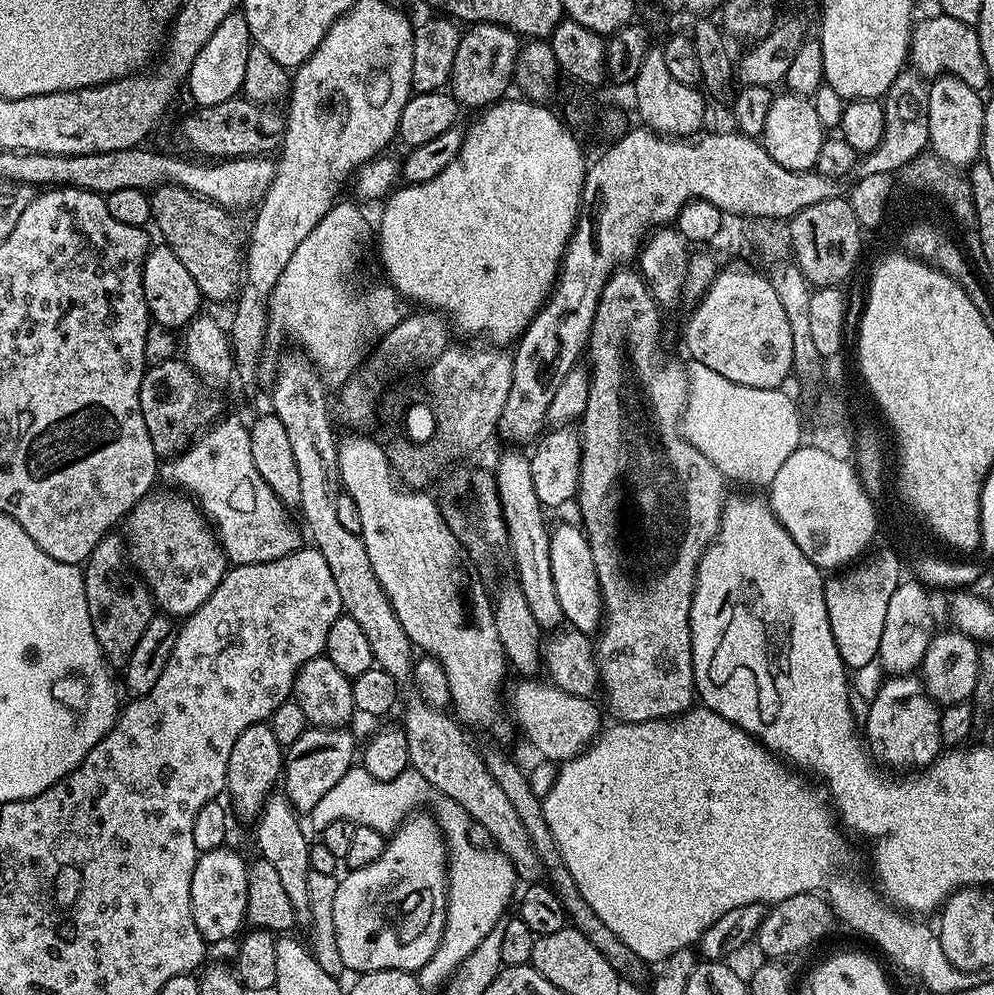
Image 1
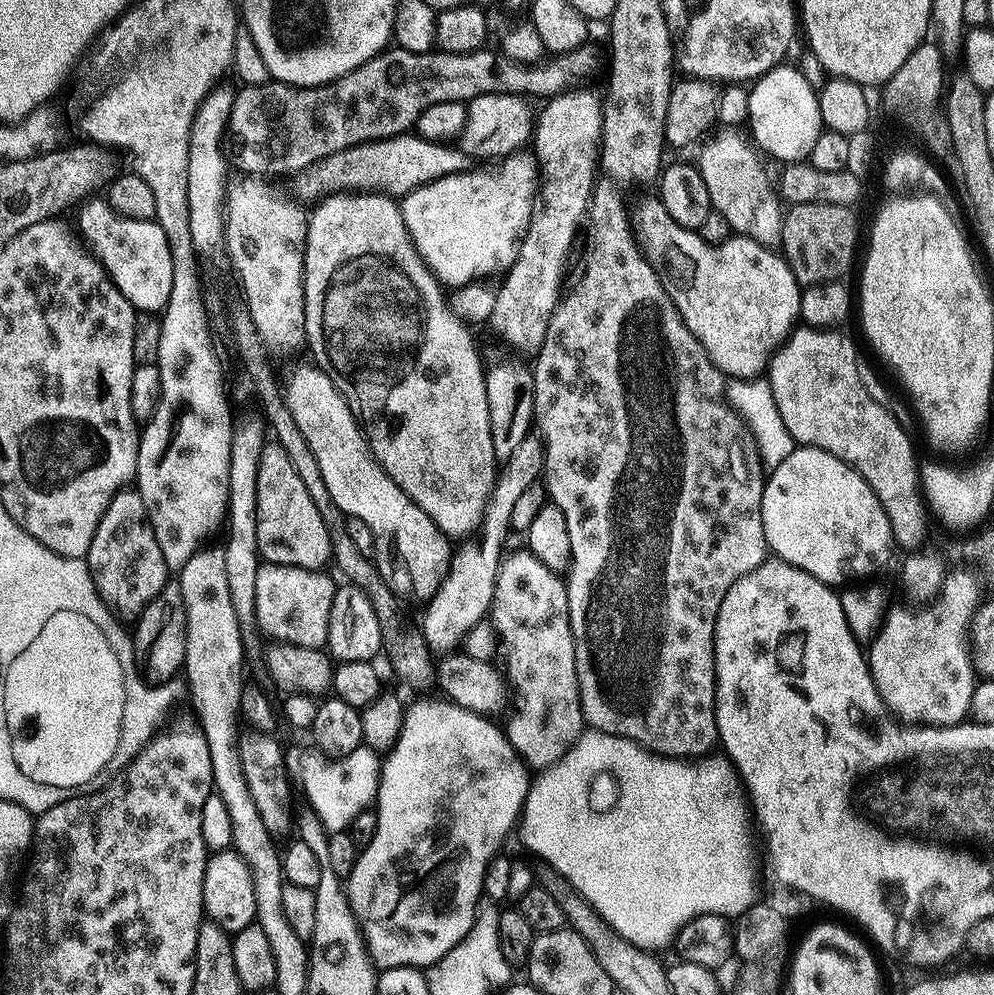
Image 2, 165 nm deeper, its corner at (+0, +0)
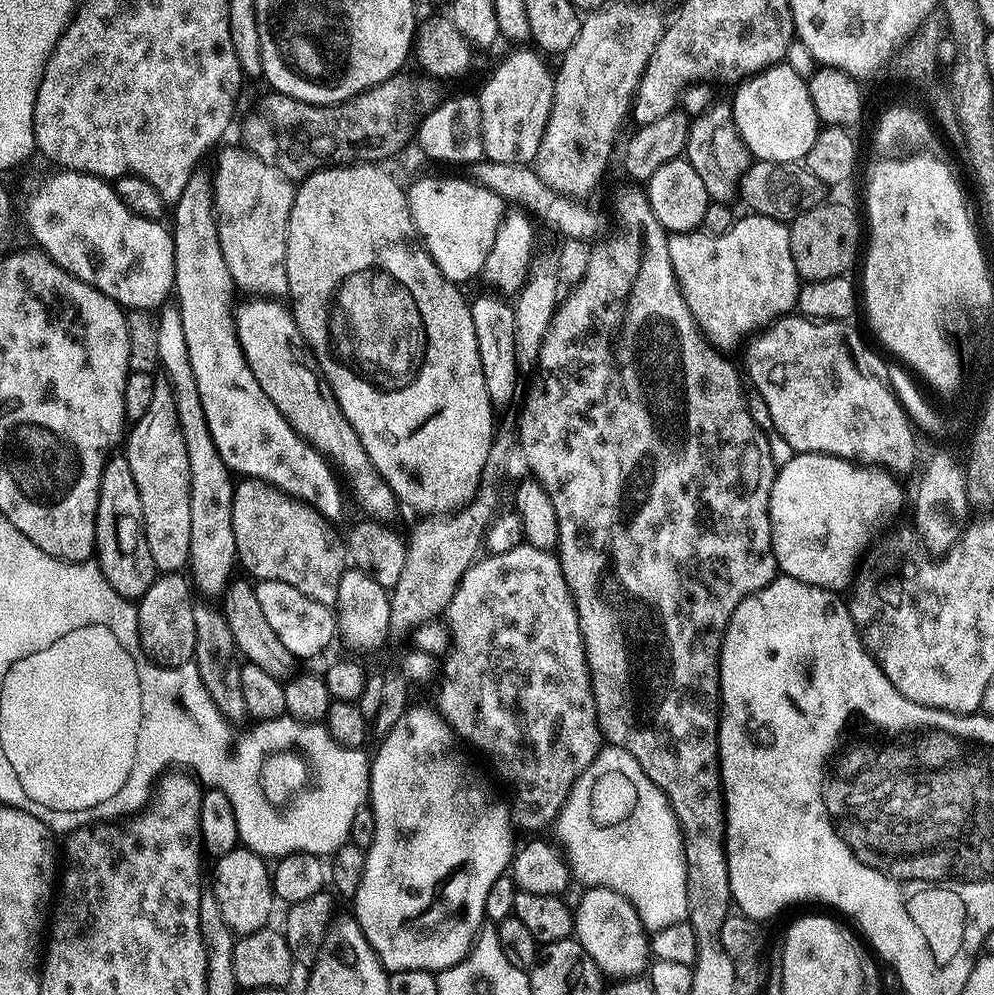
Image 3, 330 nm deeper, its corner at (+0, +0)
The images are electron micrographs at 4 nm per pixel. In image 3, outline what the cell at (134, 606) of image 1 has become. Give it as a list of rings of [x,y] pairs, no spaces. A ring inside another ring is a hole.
[[[109,455],[104,461],[96,511],[95,555],[110,586],[114,586],[118,594],[133,602],[139,601],[140,597],[146,594],[153,581],[148,572],[154,569],[154,558],[150,558],[150,546],[146,546],[141,514],[142,498],[138,498],[138,485],[134,482],[134,473],[130,471],[127,455]]]

